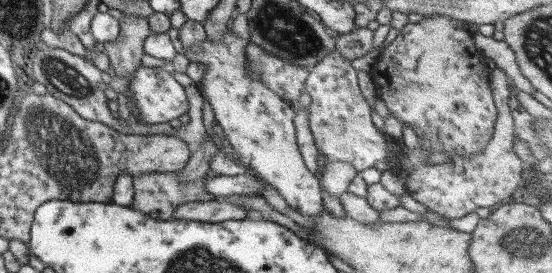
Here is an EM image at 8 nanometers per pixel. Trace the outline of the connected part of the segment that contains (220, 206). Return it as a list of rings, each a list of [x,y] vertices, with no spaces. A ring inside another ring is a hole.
[[[220,199],[180,204],[176,206],[176,209],[173,209],[171,215],[172,220],[199,222],[242,220],[246,217],[247,213],[243,208]]]

